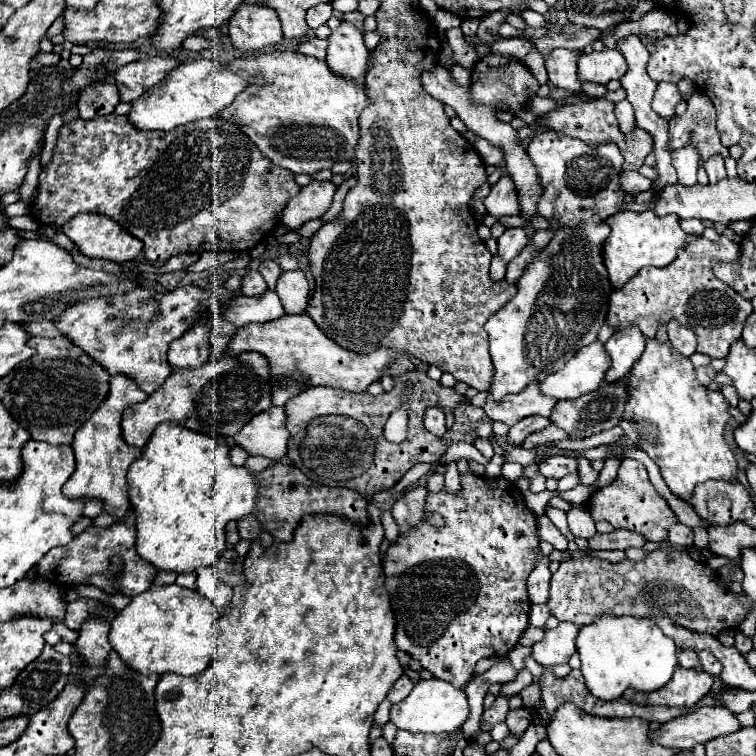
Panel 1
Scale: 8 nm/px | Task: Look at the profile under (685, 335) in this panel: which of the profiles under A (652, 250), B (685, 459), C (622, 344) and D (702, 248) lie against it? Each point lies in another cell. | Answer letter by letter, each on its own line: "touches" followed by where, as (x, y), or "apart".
A: apart
B: touches (676, 349)
C: apart
D: touches (687, 327)

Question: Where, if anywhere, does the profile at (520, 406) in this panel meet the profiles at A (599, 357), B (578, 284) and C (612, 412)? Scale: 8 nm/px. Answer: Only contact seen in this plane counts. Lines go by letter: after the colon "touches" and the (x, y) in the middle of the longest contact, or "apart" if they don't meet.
A: touches (546, 395)
B: touches (512, 393)
C: touches (553, 408)

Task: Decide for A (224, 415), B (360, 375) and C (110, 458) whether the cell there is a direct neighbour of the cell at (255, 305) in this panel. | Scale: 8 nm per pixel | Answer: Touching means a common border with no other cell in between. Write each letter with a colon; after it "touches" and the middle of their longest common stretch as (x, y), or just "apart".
A: touches (162, 385)
B: touches (261, 322)
C: touches (132, 380)

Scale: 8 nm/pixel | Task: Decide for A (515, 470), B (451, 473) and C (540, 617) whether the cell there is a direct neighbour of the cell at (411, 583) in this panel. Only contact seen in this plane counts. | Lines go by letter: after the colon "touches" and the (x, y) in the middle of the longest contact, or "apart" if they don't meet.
A: touches (508, 479)
B: touches (459, 485)
C: touches (528, 614)

